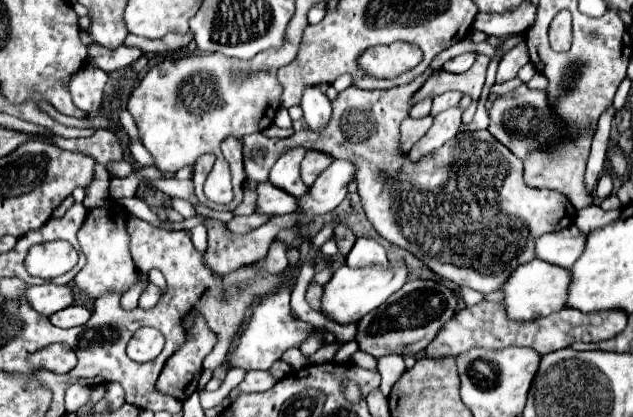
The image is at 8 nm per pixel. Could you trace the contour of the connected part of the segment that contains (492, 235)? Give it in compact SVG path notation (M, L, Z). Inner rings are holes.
M427 68L421 76L417 76L411 84L407 86L399 86L399 88L389 88L389 90L361 90L361 88L355 88L355 86L349 86L347 90L339 92L339 96L333 100L333 114L331 114L331 120L329 124L321 130L321 132L315 132L315 130L301 130L295 132L293 136L289 138L267 138L265 134L261 132L255 132L255 134L249 134L247 138L243 138L243 160L245 160L245 172L247 172L247 178L249 180L255 180L255 182L267 182L269 180L269 170L271 166L277 162L277 158L287 152L289 148L295 148L295 146L303 146L303 148L313 148L313 150L321 150L333 158L351 158L355 164L357 164L357 186L359 186L359 196L361 196L361 202L363 202L363 210L369 218L369 222L373 224L373 228L389 242L409 250L411 254L415 254L417 258L421 258L435 274L439 274L441 278L445 280L451 280L455 282L457 286L465 286L465 288L473 288L477 292L483 292L483 294L489 294L489 292L495 292L499 290L507 280L509 276L521 266L521 264L527 264L531 260L535 260L535 240L543 234L549 234L549 232L557 232L557 230L563 230L567 228L571 222L573 222L573 206L567 198L563 198L563 194L555 192L555 190L537 190L537 188L529 188L523 180L523 164L519 158L515 158L501 142L495 142L495 138L487 132L487 130L479 130L479 132L459 132L453 140L449 140L447 144L443 144L437 152L431 152L427 156L423 156L419 162L411 162L407 158L405 152L401 152L401 142L399 142L399 126L401 122L405 120L405 116L409 116L409 110L413 106L413 96L417 94L417 90L427 82L427 78L433 74L433 68Z

